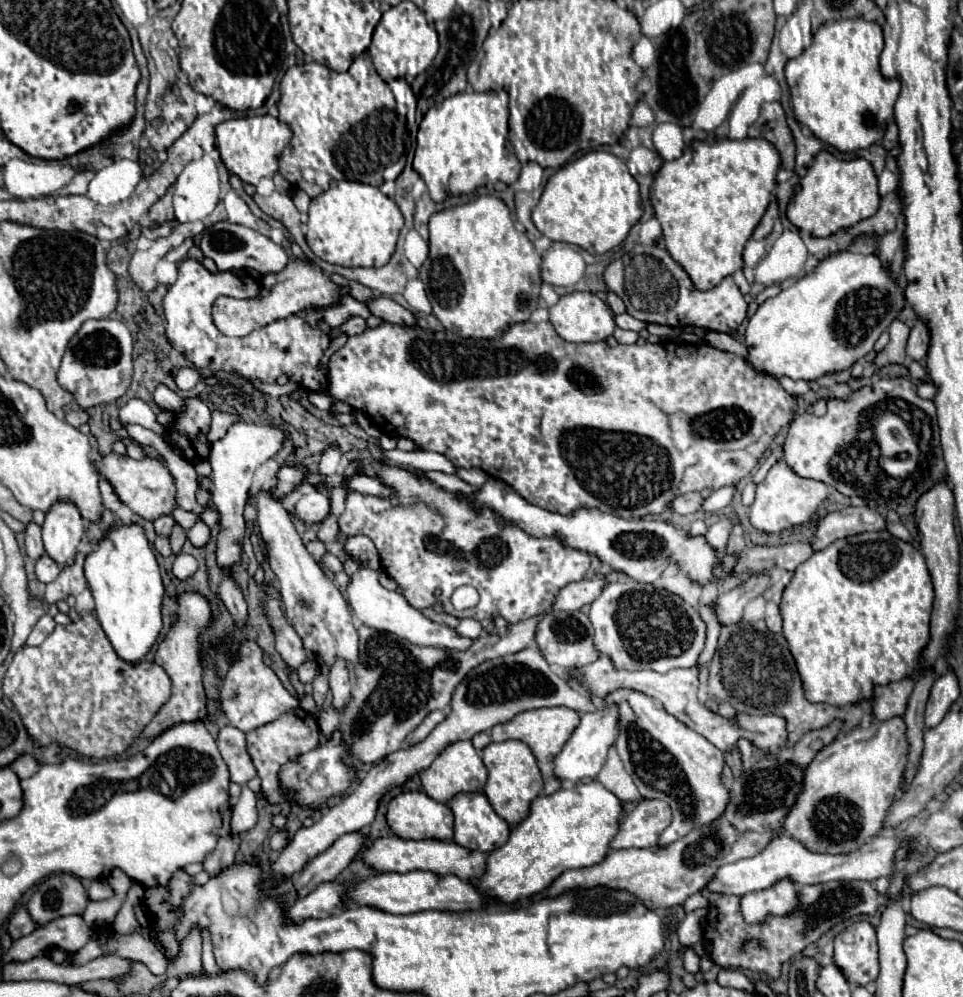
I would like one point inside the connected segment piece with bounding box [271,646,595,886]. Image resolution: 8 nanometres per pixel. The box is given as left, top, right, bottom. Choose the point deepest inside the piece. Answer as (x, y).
(497, 690)

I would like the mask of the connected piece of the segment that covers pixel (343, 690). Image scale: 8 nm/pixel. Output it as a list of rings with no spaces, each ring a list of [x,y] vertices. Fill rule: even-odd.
[[[337,660],[329,674],[329,686],[333,694],[333,706],[345,708],[345,704],[351,700],[351,676],[345,668],[343,660]]]

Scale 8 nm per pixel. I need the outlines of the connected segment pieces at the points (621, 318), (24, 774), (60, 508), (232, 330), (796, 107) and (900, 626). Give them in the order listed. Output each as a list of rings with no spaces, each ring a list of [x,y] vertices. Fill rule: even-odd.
[[[617,314],[615,316],[615,324],[619,326],[619,328],[623,328],[623,330],[635,330],[635,332],[639,332],[639,330],[643,330],[647,324],[645,322],[641,322],[641,320],[635,320],[633,316],[629,316],[629,314]]]
[[[21,754],[15,762],[11,762],[9,768],[11,768],[19,778],[31,778],[31,774],[35,774],[35,770],[39,770],[41,764],[39,764],[39,760],[37,760],[35,756],[31,756],[31,754]]]
[[[55,502],[55,506],[47,510],[43,522],[43,544],[57,564],[67,566],[73,562],[83,532],[85,522],[73,502]]]
[[[291,260],[281,272],[263,276],[259,298],[239,300],[239,298],[219,296],[213,302],[213,322],[225,336],[247,336],[279,318],[287,318],[305,308],[327,306],[337,300],[339,300],[339,286],[333,284],[329,276],[321,272],[319,266]]]
[[[839,20],[821,26],[813,44],[795,60],[785,66],[785,78],[791,92],[793,114],[799,124],[807,126],[813,136],[831,144],[839,152],[853,152],[859,148],[869,148],[883,140],[887,122],[893,118],[893,106],[899,96],[899,80],[885,80],[879,72],[879,56],[883,52],[883,32],[881,26],[867,20]]]
[[[863,532],[837,540],[799,564],[783,590],[781,616],[783,636],[795,658],[807,700],[851,706],[851,702],[871,700],[871,690],[883,686],[883,682],[913,676],[919,668],[923,648],[931,638],[931,606],[933,586],[921,552],[891,532]]]

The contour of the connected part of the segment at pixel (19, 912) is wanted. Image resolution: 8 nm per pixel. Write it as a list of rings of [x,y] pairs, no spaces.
[[[19,906],[19,908],[13,912],[13,916],[11,916],[9,924],[7,924],[7,932],[11,934],[13,940],[19,940],[21,936],[27,936],[27,934],[33,932],[33,928],[35,928],[33,924],[35,924],[35,922],[33,922],[33,918],[27,914],[25,906]]]

